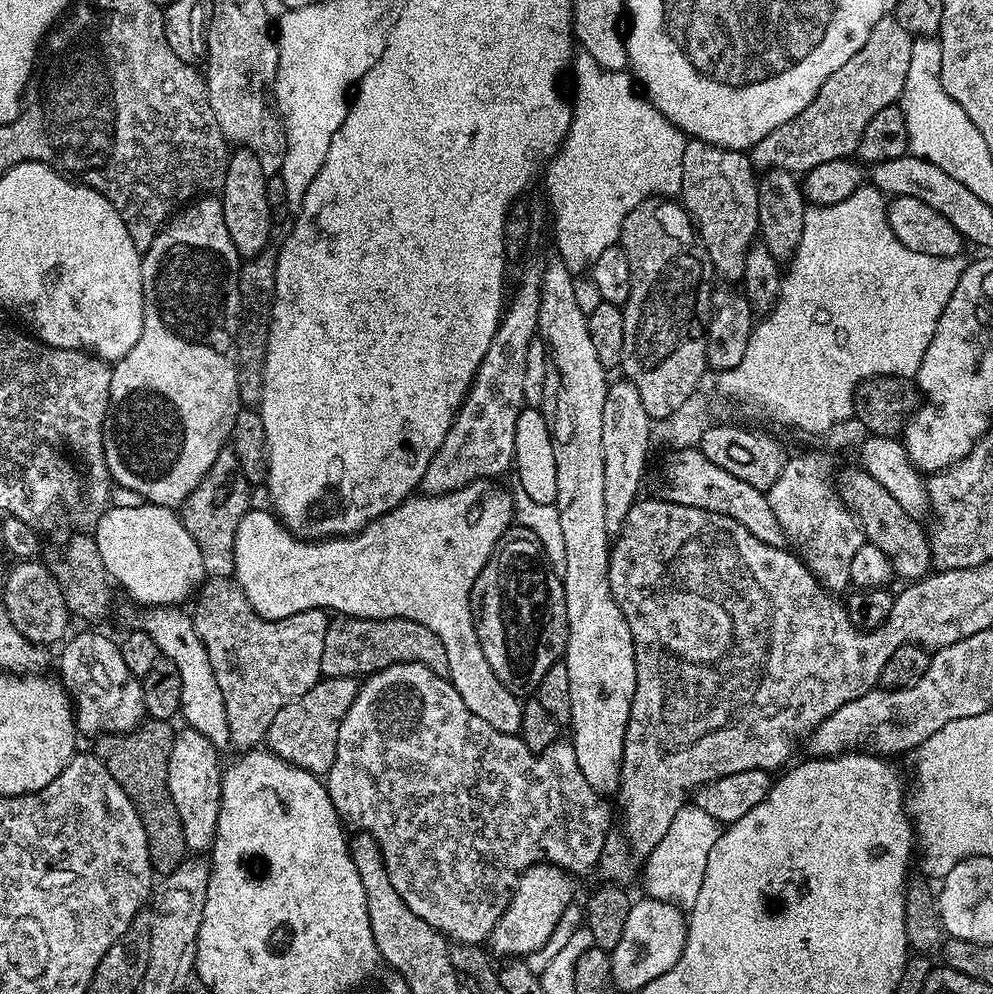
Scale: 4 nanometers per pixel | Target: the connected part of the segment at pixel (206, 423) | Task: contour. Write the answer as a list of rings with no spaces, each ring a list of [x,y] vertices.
[[[200,198],[189,203],[183,210],[177,211],[160,229],[154,242],[150,242],[148,249],[141,255],[140,273],[142,274],[142,294],[144,295],[142,338],[138,338],[138,342],[134,342],[134,350],[130,350],[130,354],[126,354],[111,365],[108,417],[104,419],[104,461],[113,481],[117,485],[134,490],[144,502],[160,504],[162,507],[170,509],[183,505],[184,499],[199,486],[204,475],[210,470],[210,466],[214,464],[214,458],[220,452],[225,451],[226,445],[229,443],[234,418],[242,407],[238,398],[238,374],[236,373],[236,349],[238,347],[236,311],[241,311],[242,308],[240,298],[241,271],[242,257],[238,254],[234,242],[230,242],[230,230],[226,230],[224,205],[216,198]]]

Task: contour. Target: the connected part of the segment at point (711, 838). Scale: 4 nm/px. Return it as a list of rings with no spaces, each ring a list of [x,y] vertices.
[[[687,804],[682,810],[678,810],[674,816],[674,821],[670,822],[670,827],[666,830],[665,837],[662,838],[658,846],[654,848],[644,862],[646,868],[644,870],[643,867],[642,880],[644,876],[644,886],[647,890],[645,893],[651,899],[664,900],[685,910],[692,909],[702,888],[702,879],[706,872],[706,863],[710,856],[710,850],[713,849],[714,843],[720,837],[721,831],[721,823],[696,805]]]

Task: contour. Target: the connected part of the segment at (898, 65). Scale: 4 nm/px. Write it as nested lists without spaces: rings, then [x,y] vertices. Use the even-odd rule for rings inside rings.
[[[891,15],[883,16],[870,30],[870,38],[866,38],[866,46],[846,62],[839,70],[834,70],[830,78],[820,88],[819,94],[790,122],[778,126],[778,130],[770,130],[762,142],[758,142],[750,150],[752,167],[756,170],[781,168],[793,174],[803,174],[814,166],[822,166],[822,162],[834,162],[851,157],[855,153],[858,142],[862,138],[862,130],[870,123],[870,118],[878,114],[878,110],[886,110],[886,106],[896,104],[903,94],[903,82],[906,78],[906,70],[910,70],[910,54],[912,53],[913,35],[907,32],[899,22]]]

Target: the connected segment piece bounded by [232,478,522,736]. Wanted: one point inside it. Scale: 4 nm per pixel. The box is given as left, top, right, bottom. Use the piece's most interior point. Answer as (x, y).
(418, 564)

